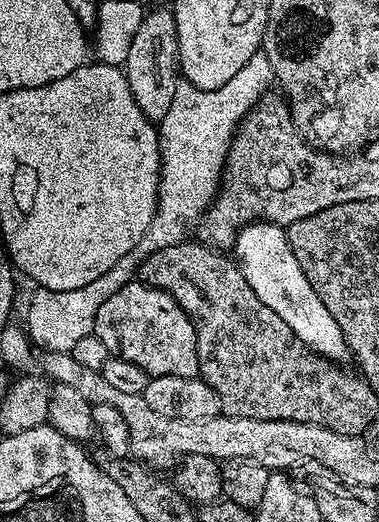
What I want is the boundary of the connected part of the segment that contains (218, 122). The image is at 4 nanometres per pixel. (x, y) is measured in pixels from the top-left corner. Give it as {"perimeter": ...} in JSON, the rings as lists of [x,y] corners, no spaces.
{"perimeter":[[[263,51],[251,55],[251,59],[247,59],[247,63],[243,63],[243,68],[234,77],[227,79],[227,83],[223,83],[223,87],[200,89],[192,85],[190,81],[178,80],[171,107],[168,109],[167,115],[163,115],[163,119],[157,125],[157,142],[161,152],[161,178],[157,188],[157,210],[151,219],[151,227],[147,227],[147,231],[143,231],[143,239],[139,239],[139,243],[135,243],[135,247],[131,251],[127,251],[127,255],[123,255],[123,259],[119,259],[119,263],[115,263],[115,267],[111,267],[111,271],[99,275],[99,279],[87,283],[87,287],[75,287],[75,291],[51,291],[42,288],[36,290],[37,294],[29,301],[29,310],[25,313],[23,328],[40,349],[45,349],[49,353],[51,351],[72,353],[75,343],[79,343],[79,339],[93,333],[95,315],[99,315],[99,307],[103,307],[103,303],[107,303],[107,299],[111,299],[111,295],[115,295],[115,291],[119,291],[119,287],[123,287],[138,276],[141,264],[146,259],[155,255],[155,251],[159,251],[163,247],[178,245],[181,241],[186,240],[188,233],[185,232],[188,229],[190,232],[196,226],[209,204],[216,197],[217,190],[221,188],[225,160],[229,154],[233,136],[237,134],[237,128],[240,127],[242,119],[253,110],[253,106],[270,92],[269,84],[272,86],[274,81],[273,68]]]}

